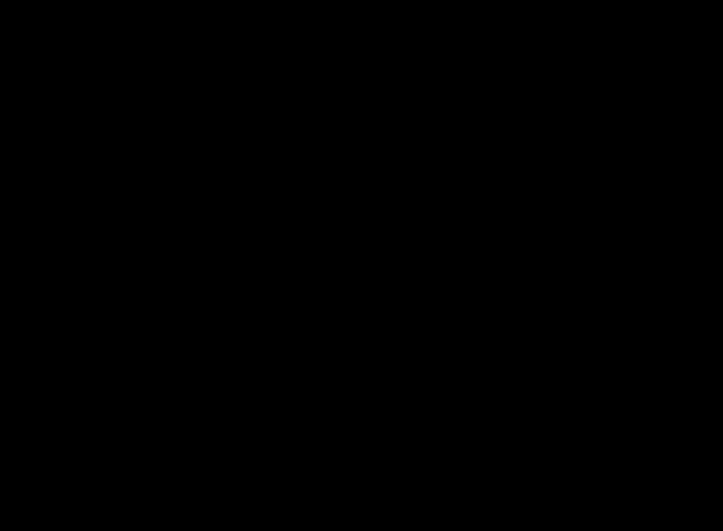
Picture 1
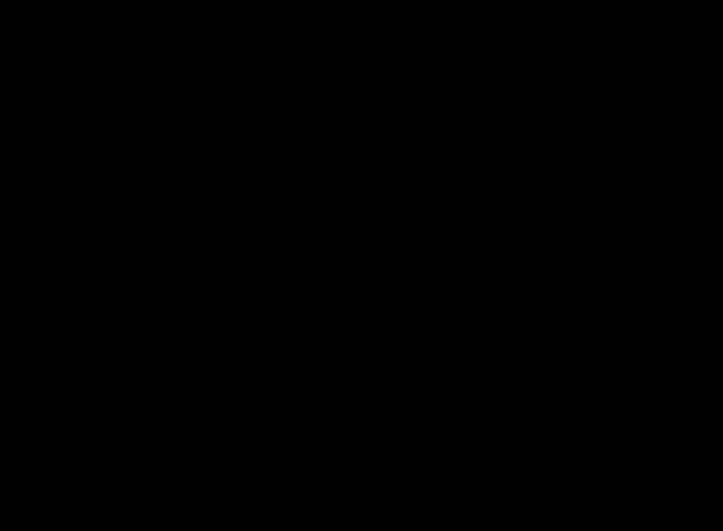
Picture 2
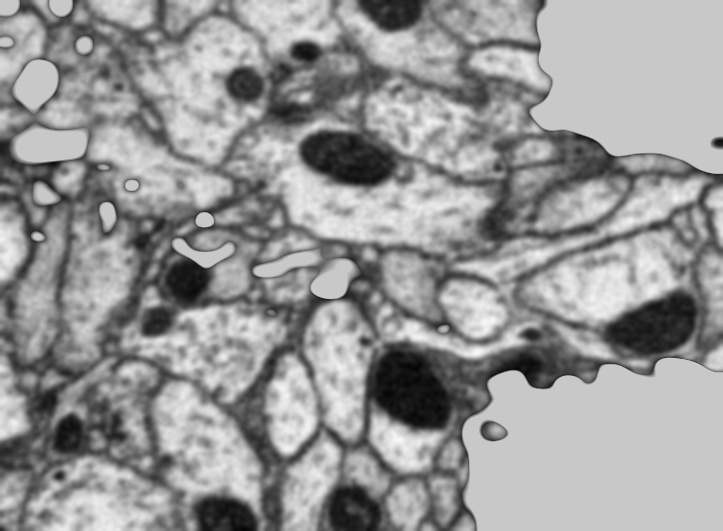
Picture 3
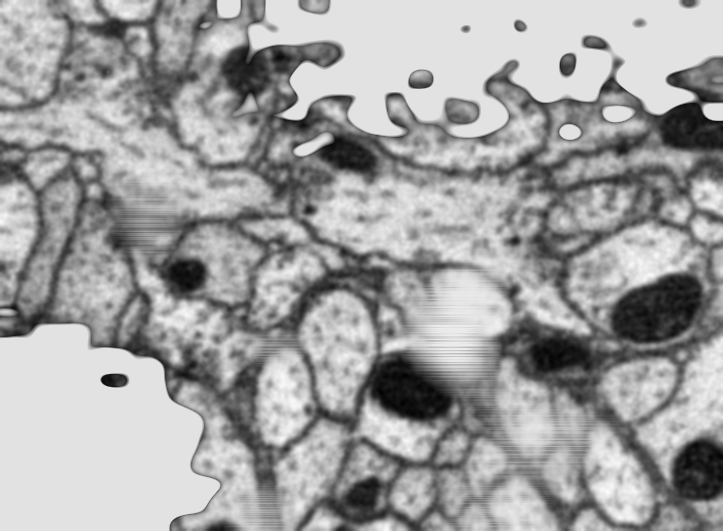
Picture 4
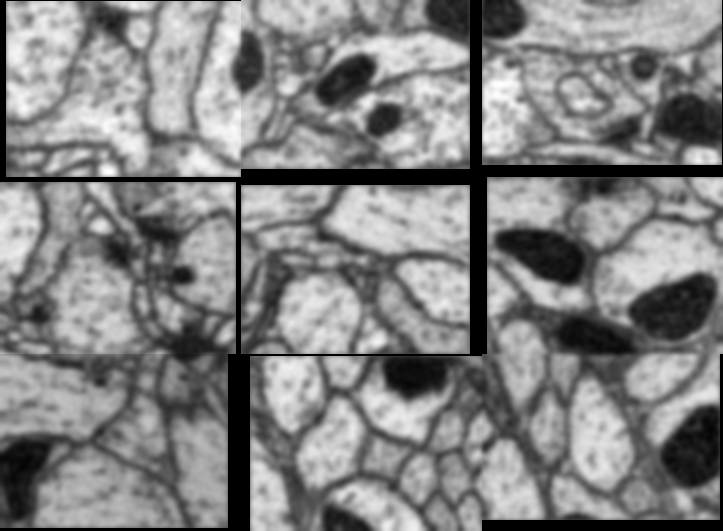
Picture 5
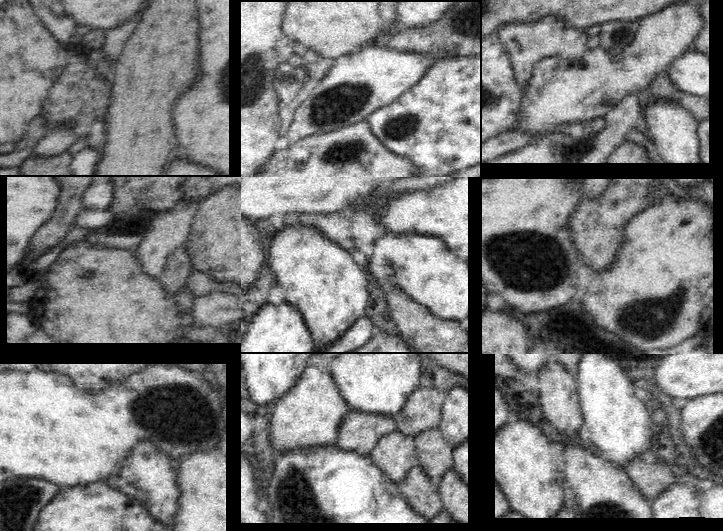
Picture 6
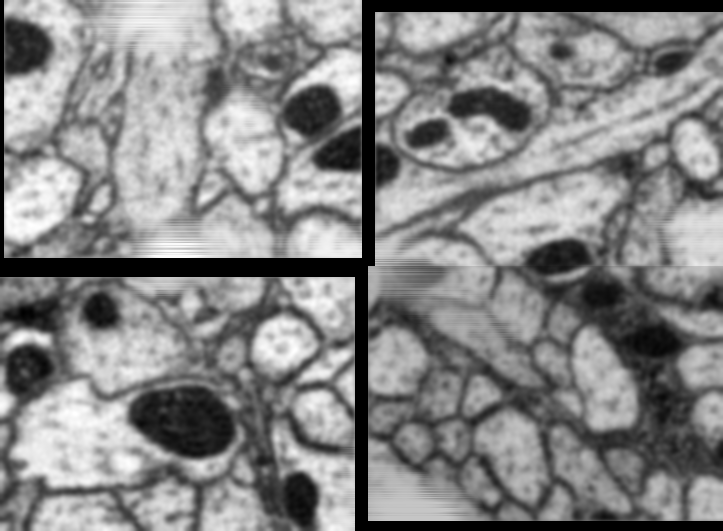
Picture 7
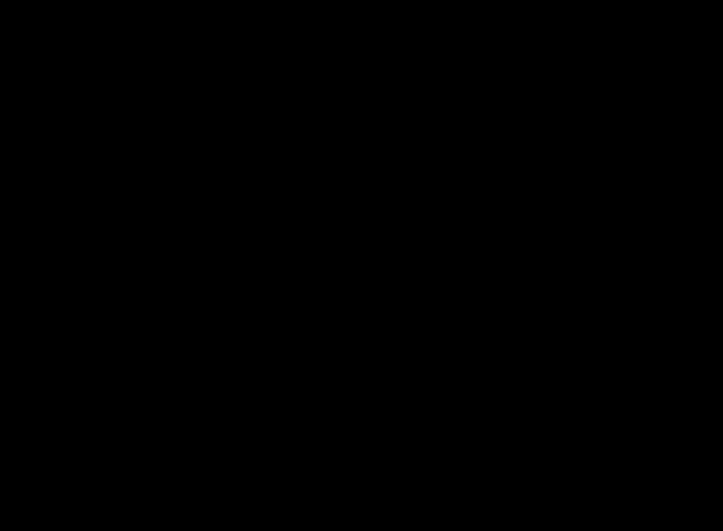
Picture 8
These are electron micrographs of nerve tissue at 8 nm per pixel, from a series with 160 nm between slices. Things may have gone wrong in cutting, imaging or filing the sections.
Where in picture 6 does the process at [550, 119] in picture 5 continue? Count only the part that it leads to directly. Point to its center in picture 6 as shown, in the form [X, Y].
[527, 45]

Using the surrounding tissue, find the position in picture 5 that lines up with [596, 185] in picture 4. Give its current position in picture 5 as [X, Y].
[601, 188]

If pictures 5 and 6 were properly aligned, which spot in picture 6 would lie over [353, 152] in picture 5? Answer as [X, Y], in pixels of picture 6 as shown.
[359, 163]

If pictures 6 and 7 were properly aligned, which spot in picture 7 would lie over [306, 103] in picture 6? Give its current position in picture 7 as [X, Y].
[304, 98]

